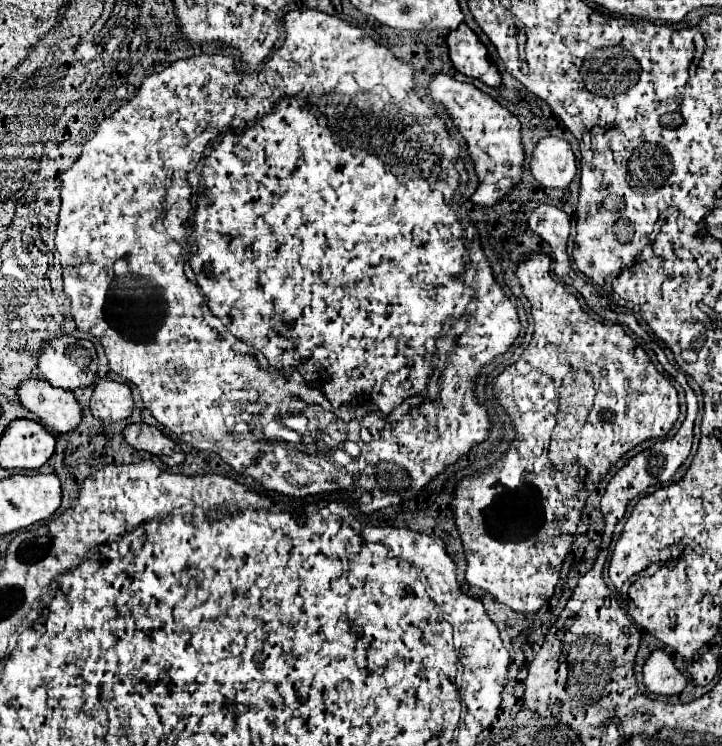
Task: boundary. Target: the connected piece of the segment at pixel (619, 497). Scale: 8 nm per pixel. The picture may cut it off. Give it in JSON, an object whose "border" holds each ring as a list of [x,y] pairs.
{"border":[[[648,343],[650,345],[650,349],[656,353],[656,357],[658,357],[658,361],[660,361],[660,365],[664,367],[664,369],[668,369],[668,373],[684,387],[684,391],[686,391],[686,403],[688,403],[688,409],[686,409],[686,419],[684,419],[684,423],[682,423],[682,427],[680,427],[680,431],[672,437],[672,439],[660,439],[660,441],[656,441],[650,449],[646,449],[646,451],[642,451],[642,453],[638,453],[636,457],[632,457],[614,477],[612,477],[612,481],[608,483],[608,487],[606,487],[606,491],[604,491],[604,495],[602,495],[602,511],[604,511],[604,519],[606,519],[606,533],[604,533],[604,549],[608,549],[608,545],[610,545],[610,539],[612,539],[612,531],[614,531],[614,527],[616,527],[616,523],[624,517],[624,513],[626,513],[626,503],[630,501],[630,499],[634,499],[634,497],[638,497],[640,493],[644,493],[648,487],[652,487],[652,485],[662,485],[662,483],[668,483],[670,479],[672,479],[672,475],[680,469],[680,465],[686,461],[686,457],[690,455],[690,447],[692,447],[692,429],[694,429],[694,419],[696,419],[696,413],[698,413],[698,401],[696,401],[696,393],[692,391],[692,387],[688,385],[688,381],[686,381],[686,377],[682,375],[682,373],[676,373],[674,371],[674,367],[668,363],[668,359],[666,359],[666,355],[664,355],[664,351],[660,349],[660,345],[658,343]]]}

